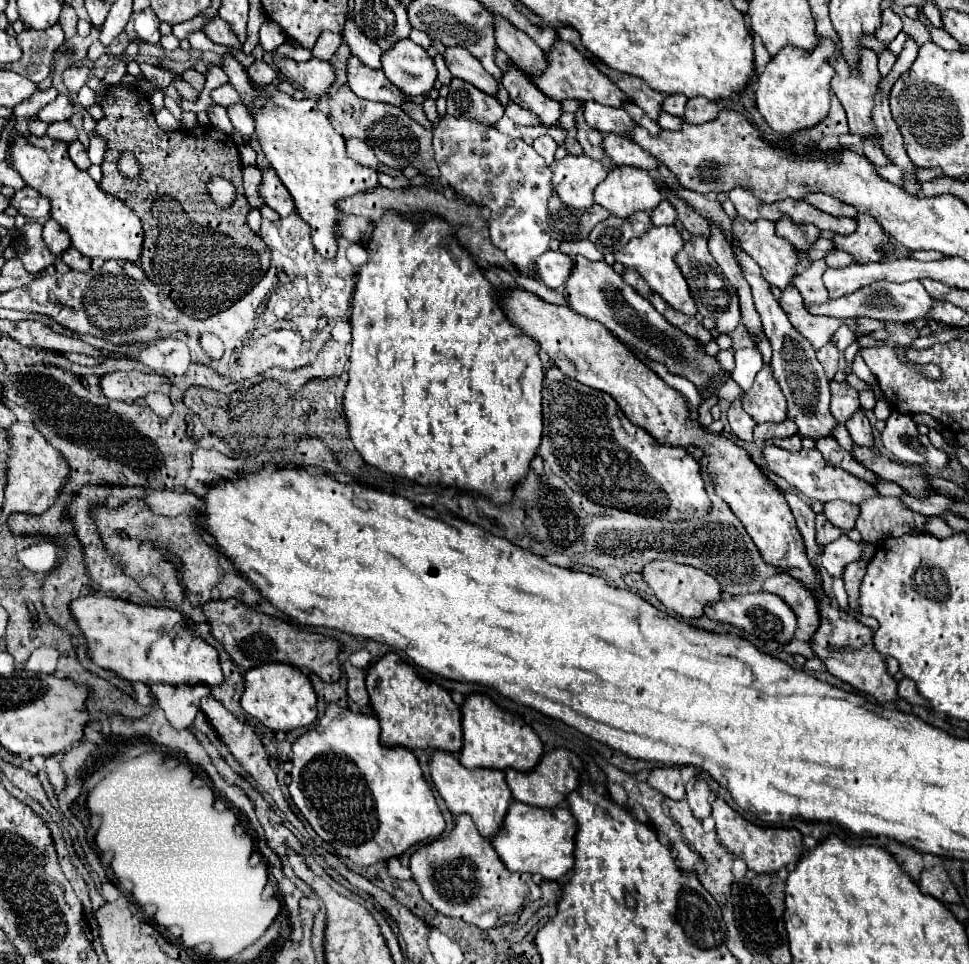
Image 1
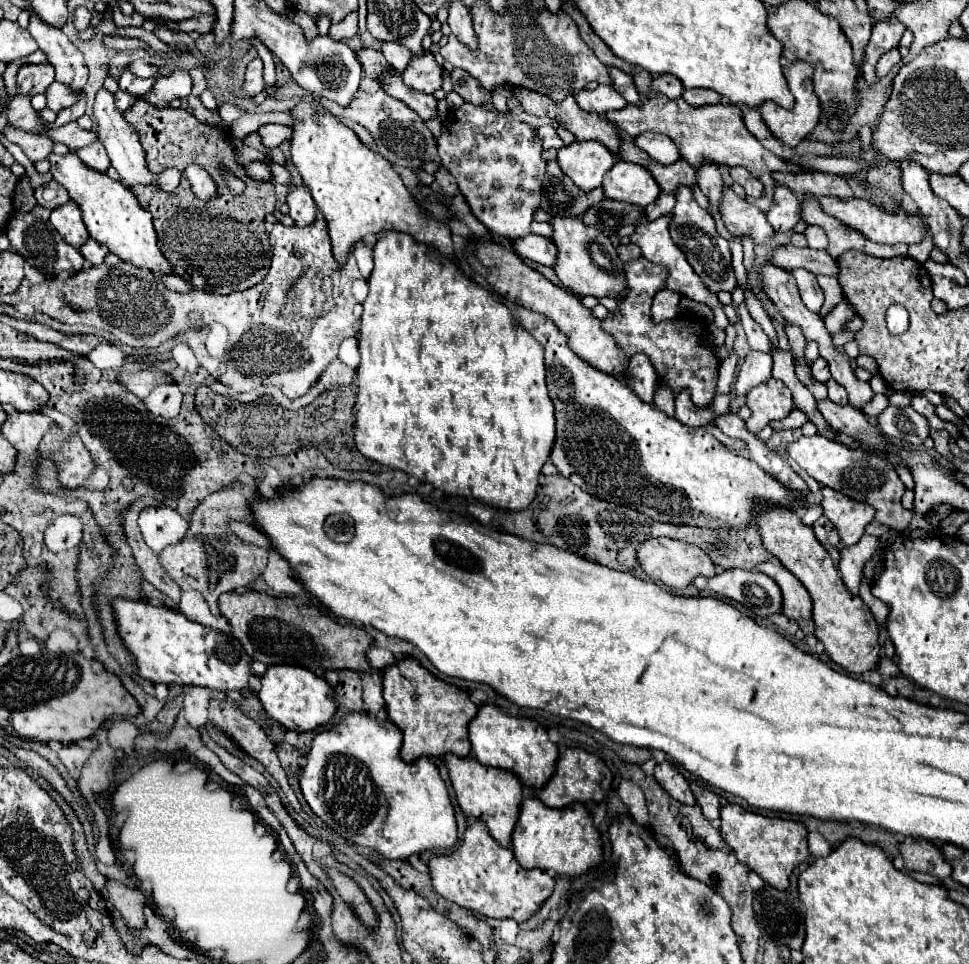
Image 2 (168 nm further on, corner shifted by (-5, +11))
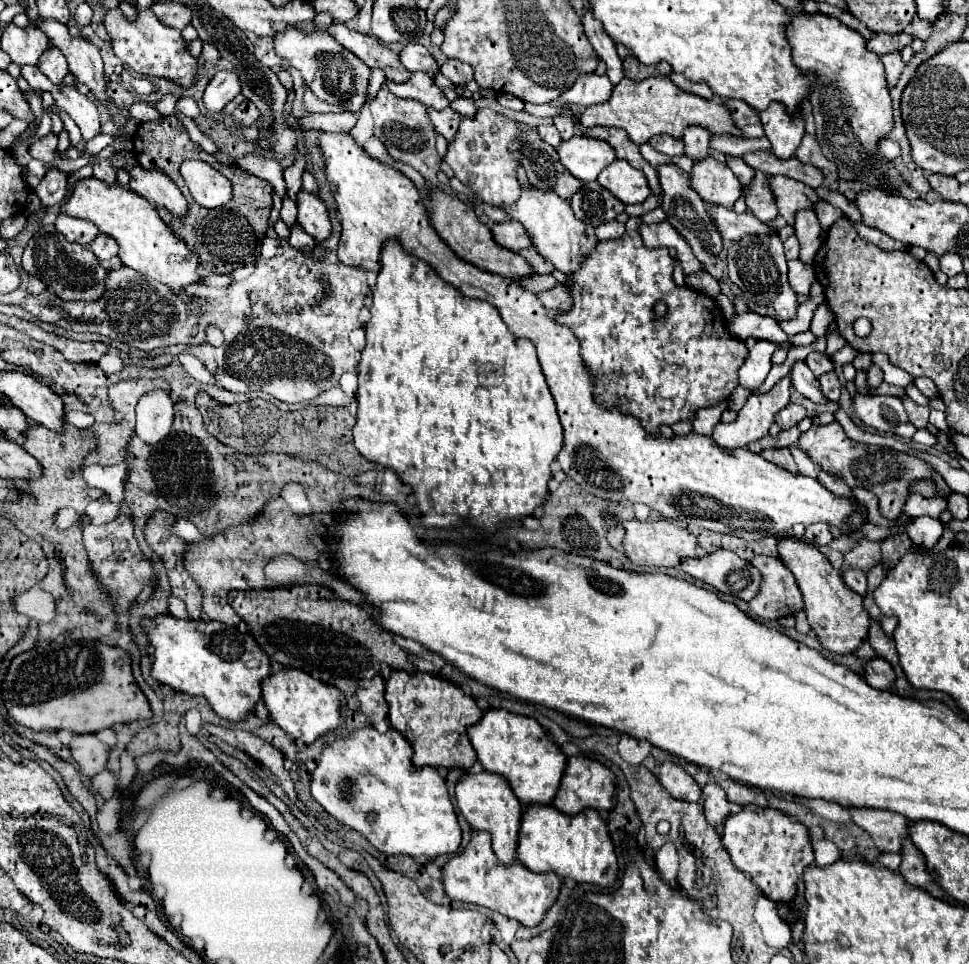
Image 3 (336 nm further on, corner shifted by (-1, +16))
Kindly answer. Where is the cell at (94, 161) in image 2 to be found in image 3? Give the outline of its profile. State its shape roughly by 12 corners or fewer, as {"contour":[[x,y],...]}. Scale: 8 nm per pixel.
{"contour":[[86,152],[94,164],[94,178],[110,186],[118,184],[116,170],[108,160],[98,160]]}

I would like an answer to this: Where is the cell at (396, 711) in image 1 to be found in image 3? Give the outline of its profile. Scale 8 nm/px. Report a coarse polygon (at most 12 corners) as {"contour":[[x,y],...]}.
{"contour":[[392,670],[388,720],[418,768],[468,770],[484,712],[460,686]]}

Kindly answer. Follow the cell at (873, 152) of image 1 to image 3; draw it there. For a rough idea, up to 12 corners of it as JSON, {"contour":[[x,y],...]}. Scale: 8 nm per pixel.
{"contour":[[876,34],[868,48],[876,54],[890,54],[910,46],[914,36]]}

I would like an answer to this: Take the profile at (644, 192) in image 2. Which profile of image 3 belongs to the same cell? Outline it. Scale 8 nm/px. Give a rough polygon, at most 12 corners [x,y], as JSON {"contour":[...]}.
{"contour":[[614,160],[598,182],[624,204],[652,194],[646,176]]}

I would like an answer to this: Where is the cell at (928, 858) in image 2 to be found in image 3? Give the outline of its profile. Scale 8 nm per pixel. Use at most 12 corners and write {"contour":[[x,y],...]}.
{"contour":[[848,808],[880,852],[900,852],[908,820],[876,808]]}

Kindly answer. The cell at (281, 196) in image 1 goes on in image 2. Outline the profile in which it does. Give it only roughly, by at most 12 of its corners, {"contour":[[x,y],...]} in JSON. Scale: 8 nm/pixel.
{"contour":[[292,185],[286,195],[290,217],[298,227],[310,225],[316,205],[306,187]]}

